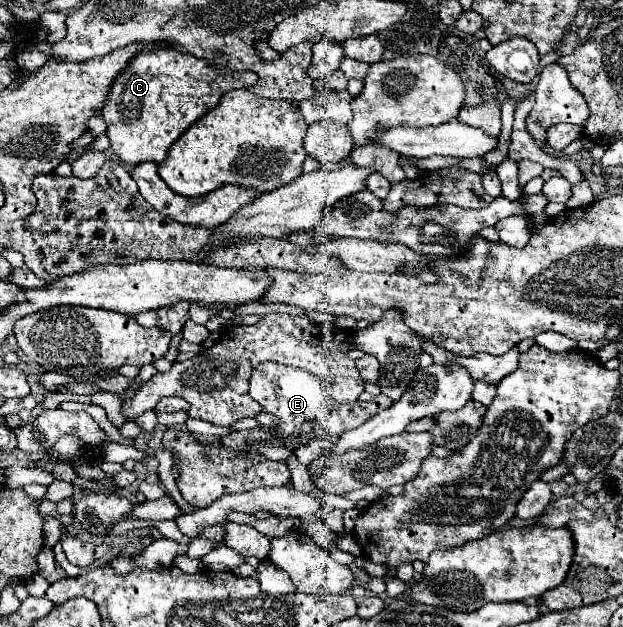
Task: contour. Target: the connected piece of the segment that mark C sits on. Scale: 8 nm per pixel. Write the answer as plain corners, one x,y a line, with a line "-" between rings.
172,45
142,49
118,73
102,107
110,147
128,165
138,165
142,161
160,163
170,145
192,123
212,111
226,91
250,87
256,81
258,75
254,75
254,71
226,71
226,67
212,67
206,59
198,59

